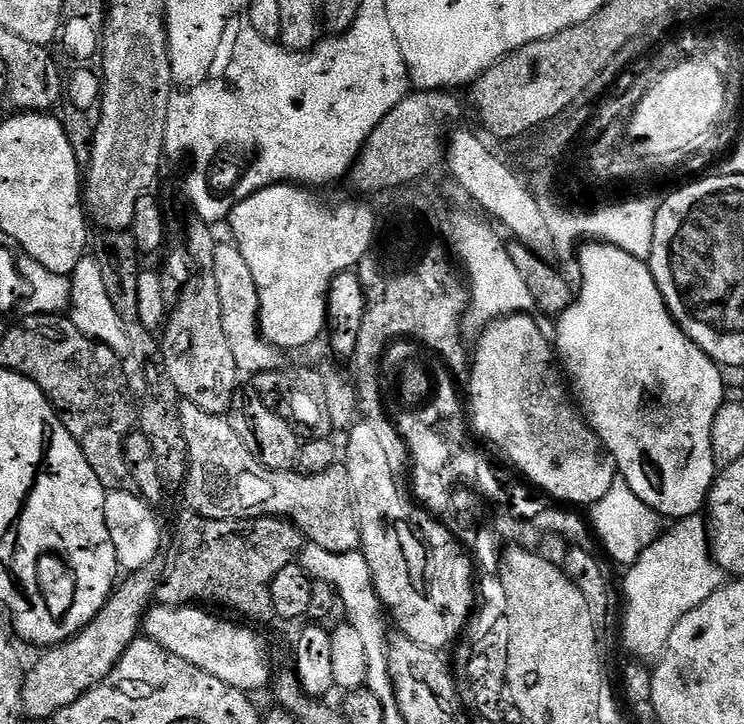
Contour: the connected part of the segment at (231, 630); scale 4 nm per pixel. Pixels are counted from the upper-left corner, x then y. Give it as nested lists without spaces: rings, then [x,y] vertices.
[[[152,606],[144,613],[142,632],[149,640],[162,646],[169,656],[177,656],[190,666],[198,666],[206,674],[226,682],[239,692],[255,694],[259,688],[273,683],[272,656],[268,644],[256,632],[219,620],[216,616],[204,617],[205,609],[200,606]]]

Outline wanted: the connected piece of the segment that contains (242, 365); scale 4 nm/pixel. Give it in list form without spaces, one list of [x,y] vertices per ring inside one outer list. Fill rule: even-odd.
[[[232,242],[217,243],[214,250],[214,278],[218,282],[218,298],[222,302],[222,330],[226,330],[226,342],[230,345],[230,354],[234,354],[234,362],[241,373],[255,374],[257,372],[275,372],[285,367],[285,353],[281,349],[275,348],[260,334],[259,326],[259,296],[255,288],[254,278],[251,277],[250,268],[246,264],[246,259],[239,252]]]

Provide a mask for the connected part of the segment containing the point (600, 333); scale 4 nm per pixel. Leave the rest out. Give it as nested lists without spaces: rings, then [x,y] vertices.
[[[597,242],[585,243],[579,249],[579,256],[580,290],[578,286],[578,295],[555,321],[557,323],[556,340],[554,336],[554,352],[570,381],[575,403],[584,419],[587,420],[588,425],[592,427],[592,431],[595,432],[601,445],[606,449],[607,455],[615,458],[617,473],[628,483],[630,490],[634,490],[634,494],[643,504],[659,512],[661,517],[664,518],[668,518],[668,516],[676,516],[672,518],[695,517],[699,513],[696,511],[699,508],[701,511],[705,507],[708,493],[712,491],[712,482],[718,475],[718,467],[711,448],[711,428],[715,416],[726,403],[724,380],[720,377],[721,369],[701,348],[693,344],[676,325],[676,321],[672,319],[672,315],[664,304],[660,291],[656,288],[652,272],[649,271],[645,261],[624,253],[622,249],[618,249],[614,245]]]

